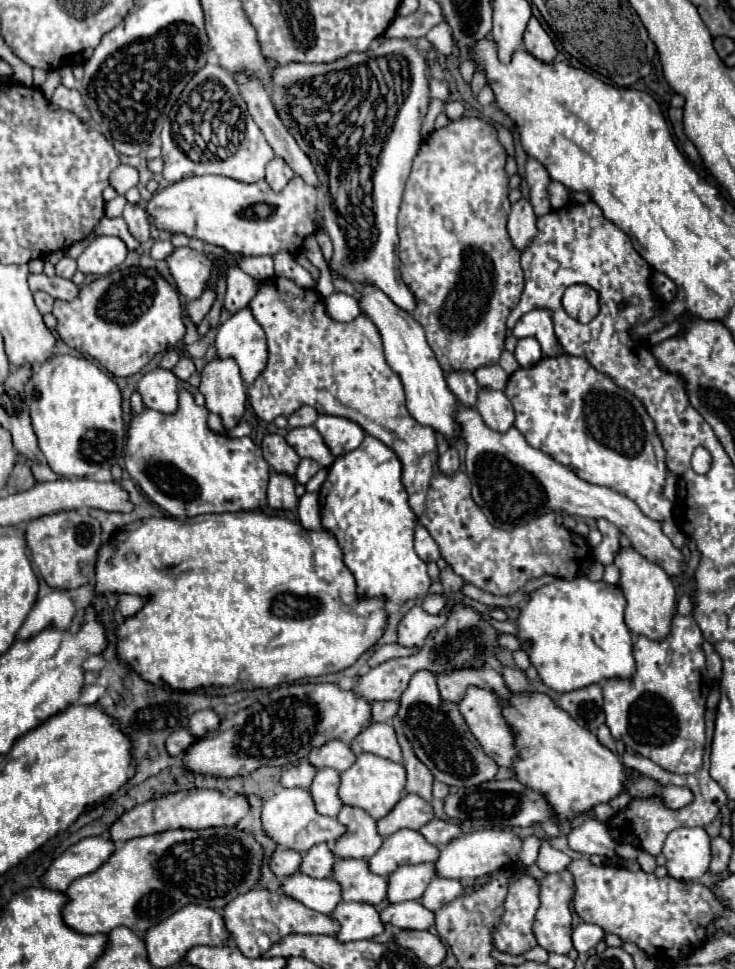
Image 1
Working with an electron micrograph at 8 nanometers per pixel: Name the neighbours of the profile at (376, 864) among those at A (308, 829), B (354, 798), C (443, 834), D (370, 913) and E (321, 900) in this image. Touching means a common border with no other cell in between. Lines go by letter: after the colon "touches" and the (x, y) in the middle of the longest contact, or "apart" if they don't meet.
A: apart
B: apart
C: touches (428, 840)
D: apart
E: apart

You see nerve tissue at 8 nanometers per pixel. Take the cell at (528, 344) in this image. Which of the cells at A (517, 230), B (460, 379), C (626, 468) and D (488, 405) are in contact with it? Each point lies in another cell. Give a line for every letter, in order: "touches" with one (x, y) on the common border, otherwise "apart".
A: apart
B: apart
C: touches (533, 365)
D: apart

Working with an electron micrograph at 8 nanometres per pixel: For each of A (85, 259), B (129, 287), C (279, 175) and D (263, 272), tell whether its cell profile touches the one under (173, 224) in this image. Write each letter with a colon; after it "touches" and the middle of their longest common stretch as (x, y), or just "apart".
A: apart
B: apart
C: touches (274, 190)
D: touches (251, 255)

